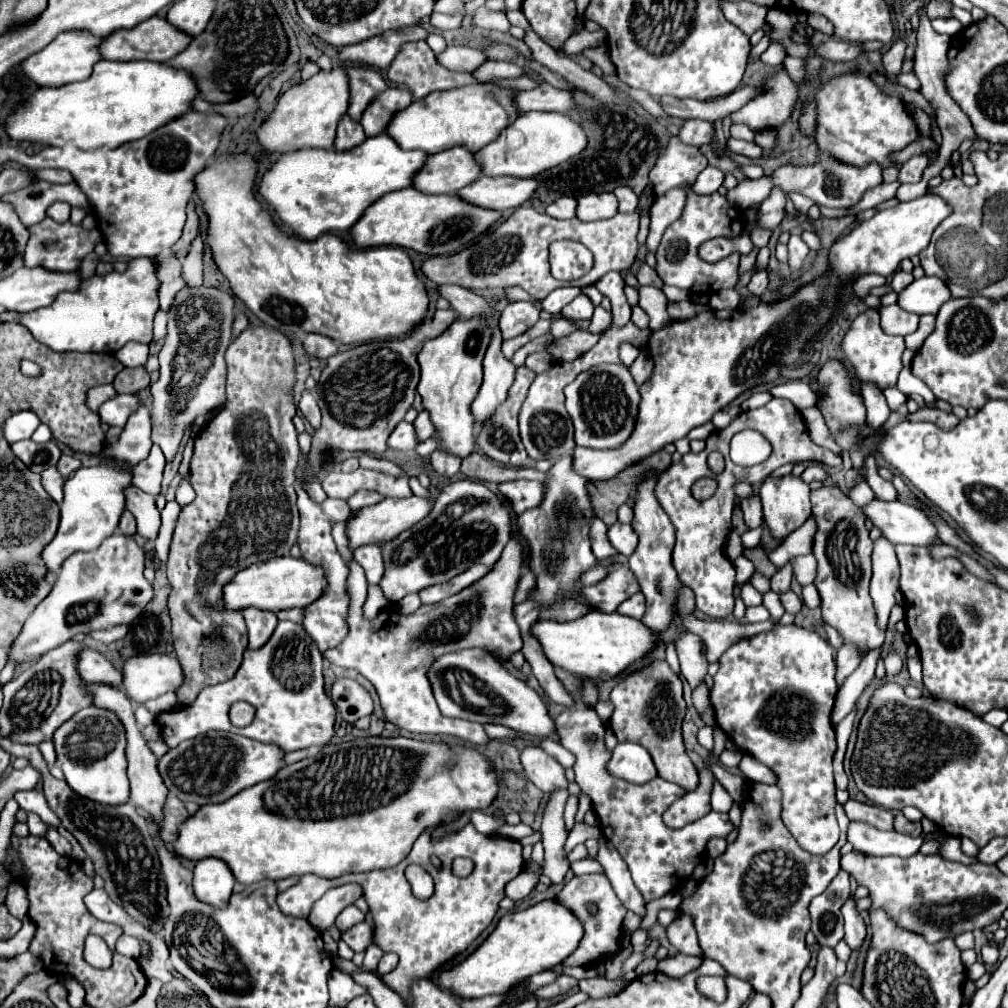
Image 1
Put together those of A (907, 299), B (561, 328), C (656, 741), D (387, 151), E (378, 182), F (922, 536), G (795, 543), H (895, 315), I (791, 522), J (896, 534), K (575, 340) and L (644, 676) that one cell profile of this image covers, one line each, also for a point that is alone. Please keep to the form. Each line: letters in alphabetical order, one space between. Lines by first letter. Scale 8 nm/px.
A
B
C L
D E
F J
G
H
I
K

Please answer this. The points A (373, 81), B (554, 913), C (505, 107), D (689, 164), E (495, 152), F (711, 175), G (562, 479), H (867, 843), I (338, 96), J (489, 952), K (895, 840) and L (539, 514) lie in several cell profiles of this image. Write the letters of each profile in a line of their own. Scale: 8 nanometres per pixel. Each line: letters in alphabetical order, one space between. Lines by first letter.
A
B J
C
D
E
F
G L
H K
I

